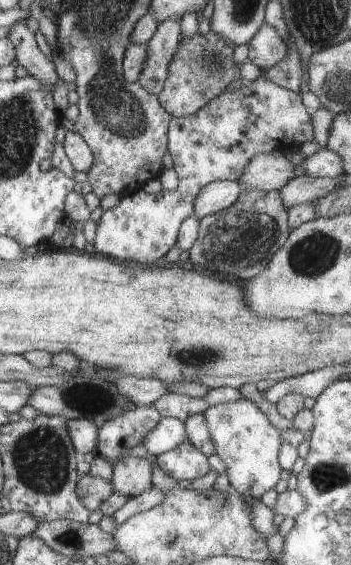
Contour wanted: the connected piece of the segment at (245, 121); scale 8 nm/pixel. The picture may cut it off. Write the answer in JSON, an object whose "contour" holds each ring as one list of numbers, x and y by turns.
{"contour":[[260,76,252,82,245,82,235,92,223,92,196,114,173,117,169,123,167,151,174,159,173,171,177,175,178,184,174,191,160,189,158,193,149,194,143,189,130,196,121,197,116,207,104,211,97,223,93,241,96,254,117,262,159,264,172,247,175,247,180,227,184,219,192,215,196,197,202,187,219,180,237,181,256,155,272,153,276,149,284,152,292,146,301,147,305,142,313,141,314,127,310,121,310,112,304,106,301,94,279,87,270,79]]}

